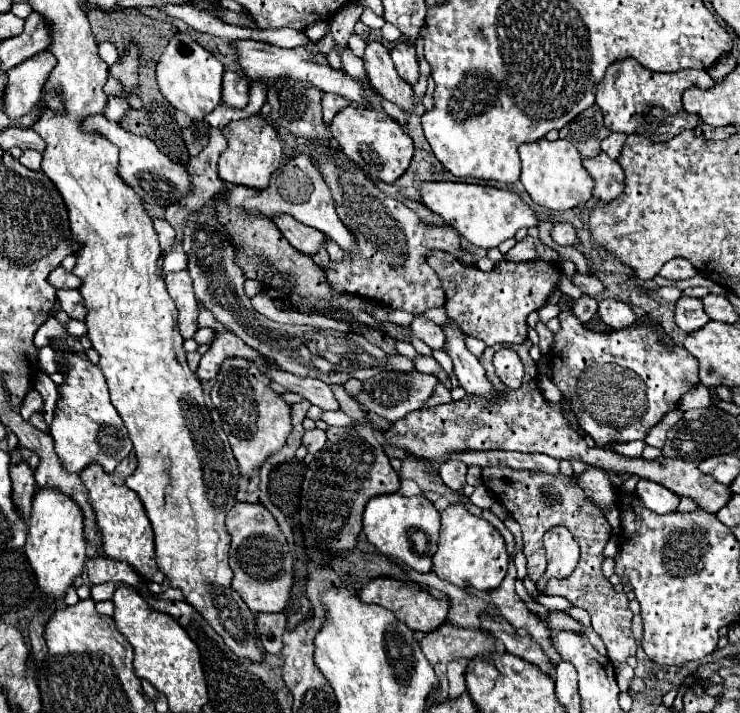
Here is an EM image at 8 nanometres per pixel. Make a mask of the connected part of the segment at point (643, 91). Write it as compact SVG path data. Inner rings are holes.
M622 59L612 63L604 79L596 87L596 105L604 115L604 123L616 133L642 133L654 141L666 141L684 129L694 129L698 125L698 115L684 111L682 93L692 87L712 87L714 81L708 71L702 69L682 69L678 73L654 73L640 67L636 59Z

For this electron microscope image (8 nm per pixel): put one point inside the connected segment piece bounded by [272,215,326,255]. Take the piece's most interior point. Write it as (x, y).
(306, 239)

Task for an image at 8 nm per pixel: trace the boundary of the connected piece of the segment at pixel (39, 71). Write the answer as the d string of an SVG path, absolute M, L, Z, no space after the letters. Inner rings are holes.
M38 53L32 59L16 65L8 71L8 83L4 91L4 113L10 119L20 119L42 97L42 87L48 79L48 71L52 71L56 59L52 55Z

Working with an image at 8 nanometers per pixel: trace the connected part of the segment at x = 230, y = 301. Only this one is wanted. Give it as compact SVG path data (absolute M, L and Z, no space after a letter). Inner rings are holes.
M188 223L184 229L184 253L188 255L188 271L194 281L196 299L218 319L228 331L234 331L244 343L274 359L284 371L302 377L316 377L328 385L346 383L356 377L370 379L382 371L412 371L414 363L402 355L386 355L378 345L366 341L358 333L340 333L310 325L282 325L254 311L250 297L244 293L244 271L236 263L236 245L226 231L218 231L204 223Z

